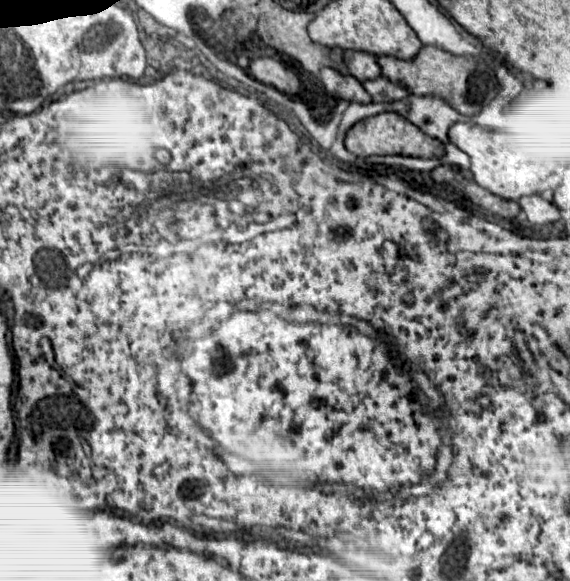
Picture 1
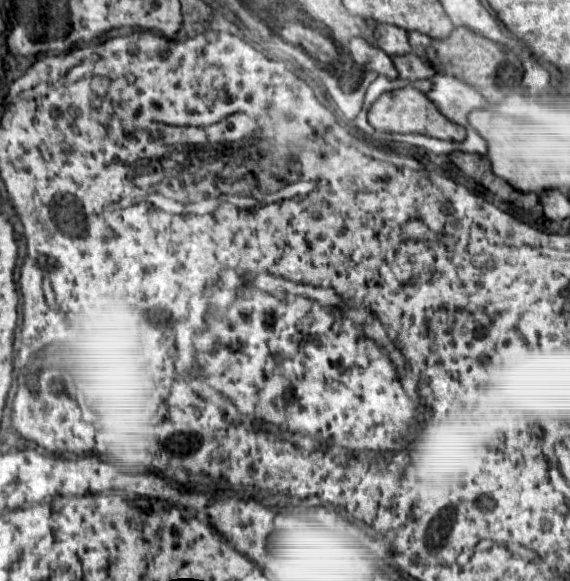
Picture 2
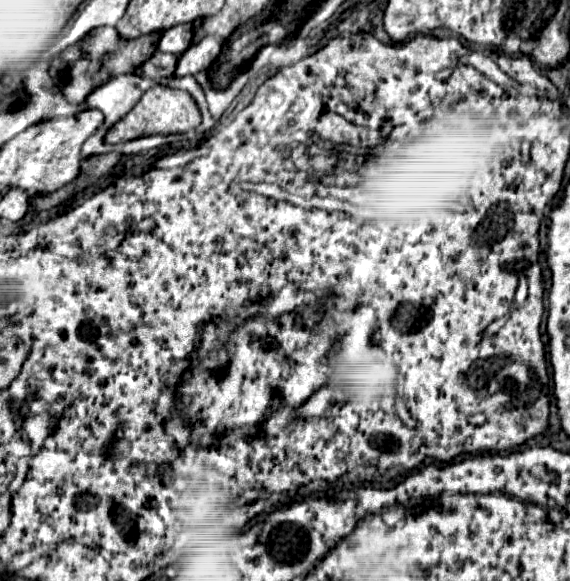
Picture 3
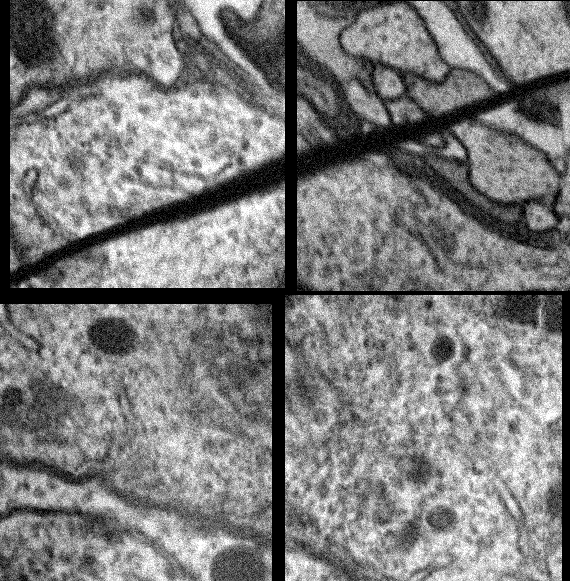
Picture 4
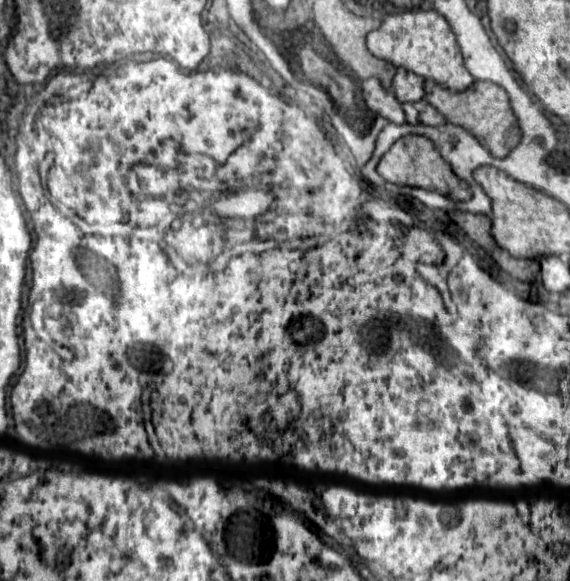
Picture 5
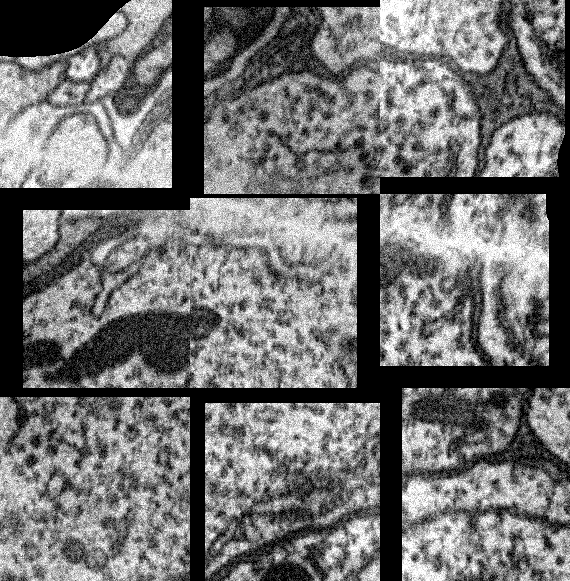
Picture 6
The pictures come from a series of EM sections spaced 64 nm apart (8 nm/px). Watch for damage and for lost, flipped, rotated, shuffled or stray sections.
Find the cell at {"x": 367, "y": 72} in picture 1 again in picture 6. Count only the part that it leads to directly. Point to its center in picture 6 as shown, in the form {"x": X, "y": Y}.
{"x": 86, "y": 65}

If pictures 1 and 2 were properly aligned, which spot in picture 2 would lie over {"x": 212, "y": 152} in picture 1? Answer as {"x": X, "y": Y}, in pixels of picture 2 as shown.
{"x": 234, "y": 111}

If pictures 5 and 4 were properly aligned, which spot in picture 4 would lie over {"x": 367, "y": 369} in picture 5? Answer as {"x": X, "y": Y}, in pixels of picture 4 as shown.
{"x": 343, "y": 340}

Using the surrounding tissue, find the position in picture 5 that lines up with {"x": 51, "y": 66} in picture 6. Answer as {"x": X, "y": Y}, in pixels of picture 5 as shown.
{"x": 438, "y": 86}

